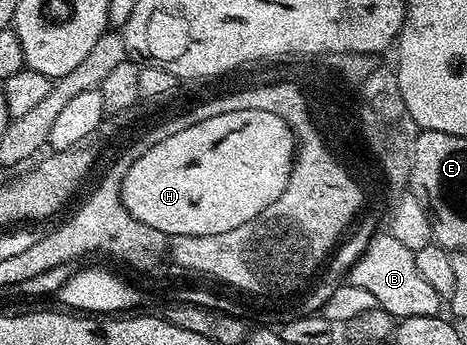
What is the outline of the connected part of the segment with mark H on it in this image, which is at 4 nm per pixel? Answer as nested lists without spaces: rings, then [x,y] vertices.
[[[268,110],[221,112],[221,116],[209,116],[209,120],[201,120],[197,124],[193,124],[189,128],[185,128],[165,140],[161,140],[161,144],[157,144],[145,151],[130,166],[127,174],[123,177],[123,185],[121,187],[123,205],[126,206],[128,212],[134,218],[141,220],[149,228],[157,228],[168,236],[178,236],[180,234],[185,236],[213,236],[221,232],[229,232],[229,228],[237,228],[237,224],[245,224],[245,220],[253,220],[253,216],[257,216],[262,210],[269,208],[269,204],[273,204],[273,200],[277,200],[277,196],[281,196],[281,192],[285,192],[296,157],[297,143],[295,135],[291,127],[287,125],[287,121],[281,116],[277,116]]]

